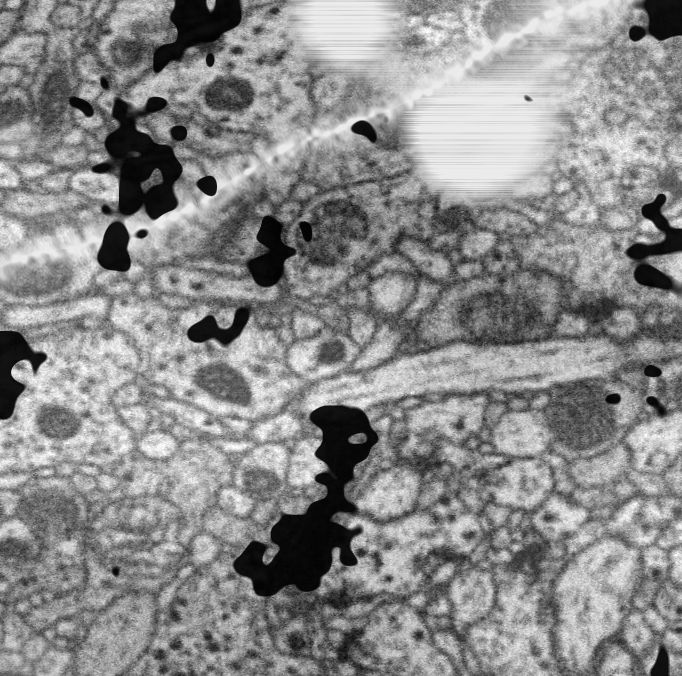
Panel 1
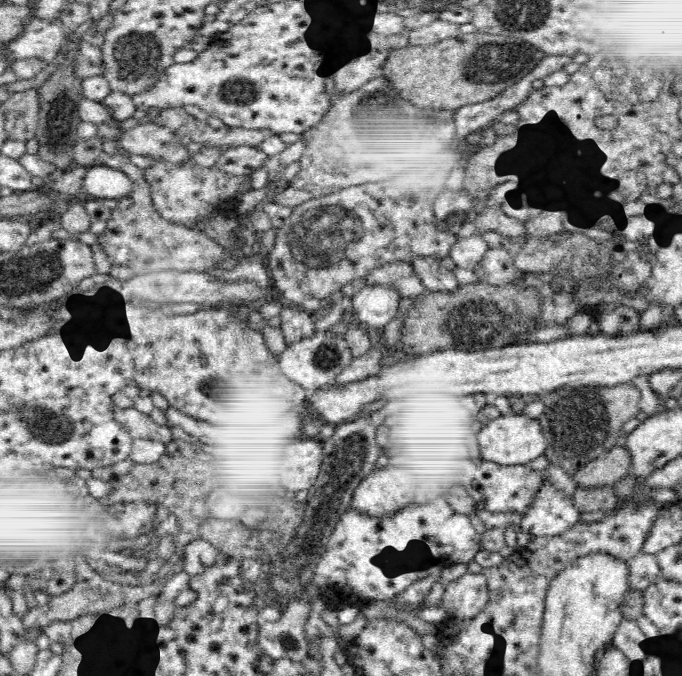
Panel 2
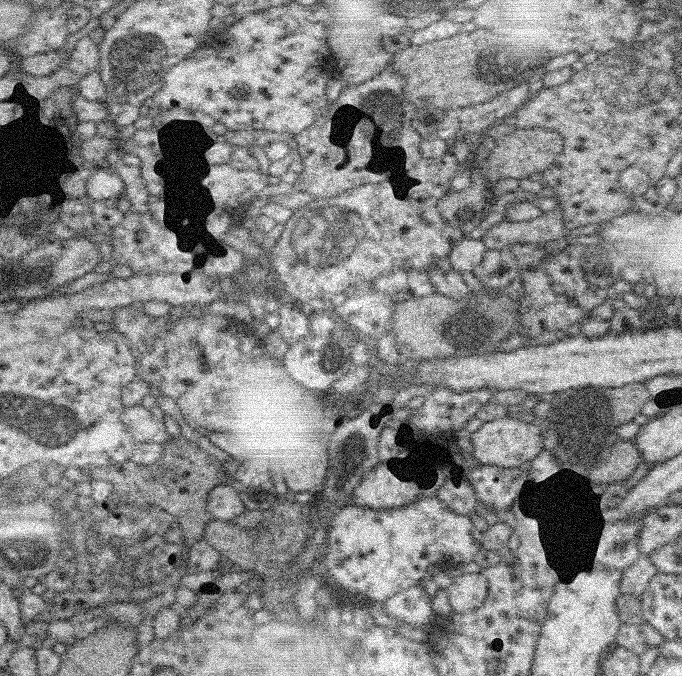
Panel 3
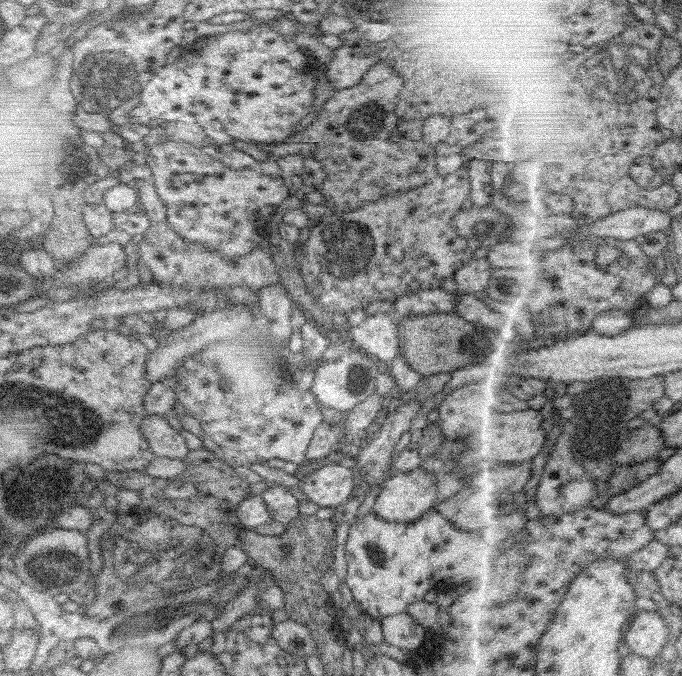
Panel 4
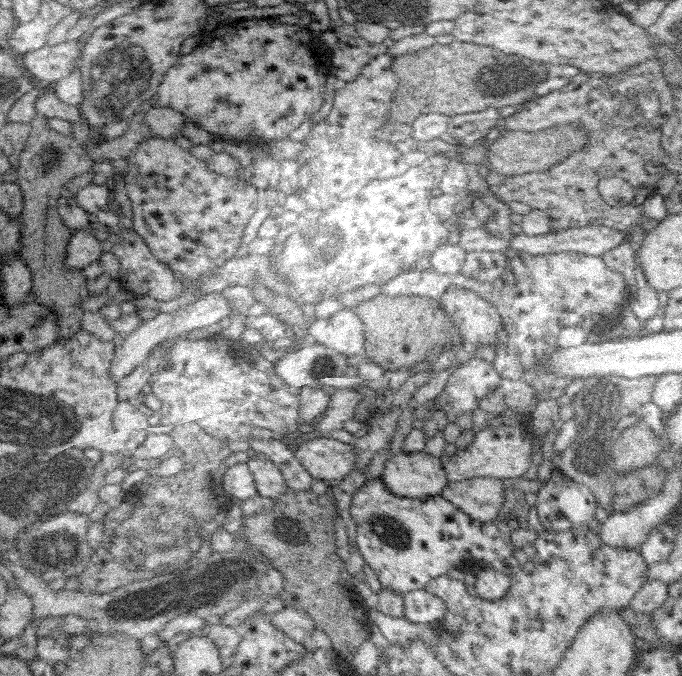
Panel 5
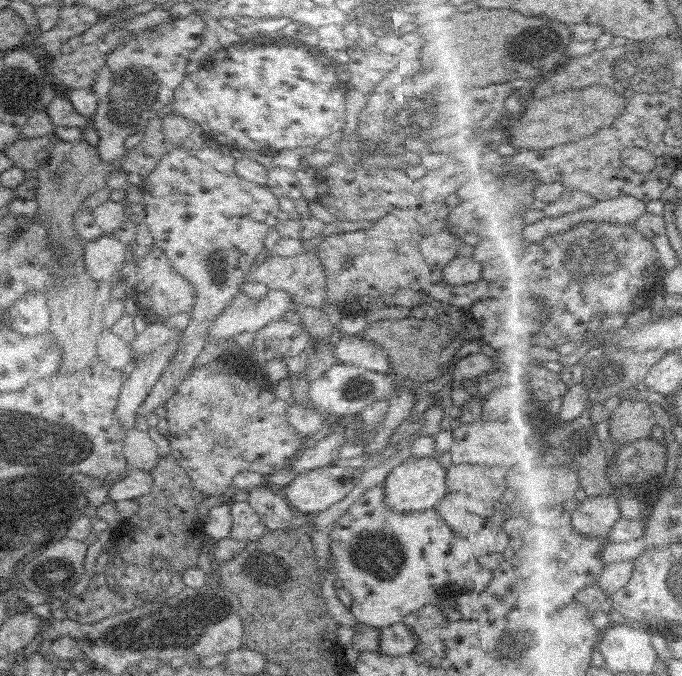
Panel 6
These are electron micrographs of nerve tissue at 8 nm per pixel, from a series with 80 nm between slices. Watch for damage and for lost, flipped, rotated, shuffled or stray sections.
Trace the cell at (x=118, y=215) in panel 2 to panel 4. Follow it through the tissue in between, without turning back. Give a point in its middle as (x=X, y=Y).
(x=175, y=261)

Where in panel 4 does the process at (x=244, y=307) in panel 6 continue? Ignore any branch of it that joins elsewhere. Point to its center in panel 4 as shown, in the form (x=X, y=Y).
(x=163, y=360)

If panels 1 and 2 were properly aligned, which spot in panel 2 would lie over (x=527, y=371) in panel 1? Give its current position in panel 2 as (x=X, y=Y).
(x=518, y=375)

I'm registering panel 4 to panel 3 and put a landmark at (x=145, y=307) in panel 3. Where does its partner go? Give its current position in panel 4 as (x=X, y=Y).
(x=168, y=316)

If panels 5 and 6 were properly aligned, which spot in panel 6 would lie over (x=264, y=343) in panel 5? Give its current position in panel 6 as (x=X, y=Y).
(x=285, y=359)

